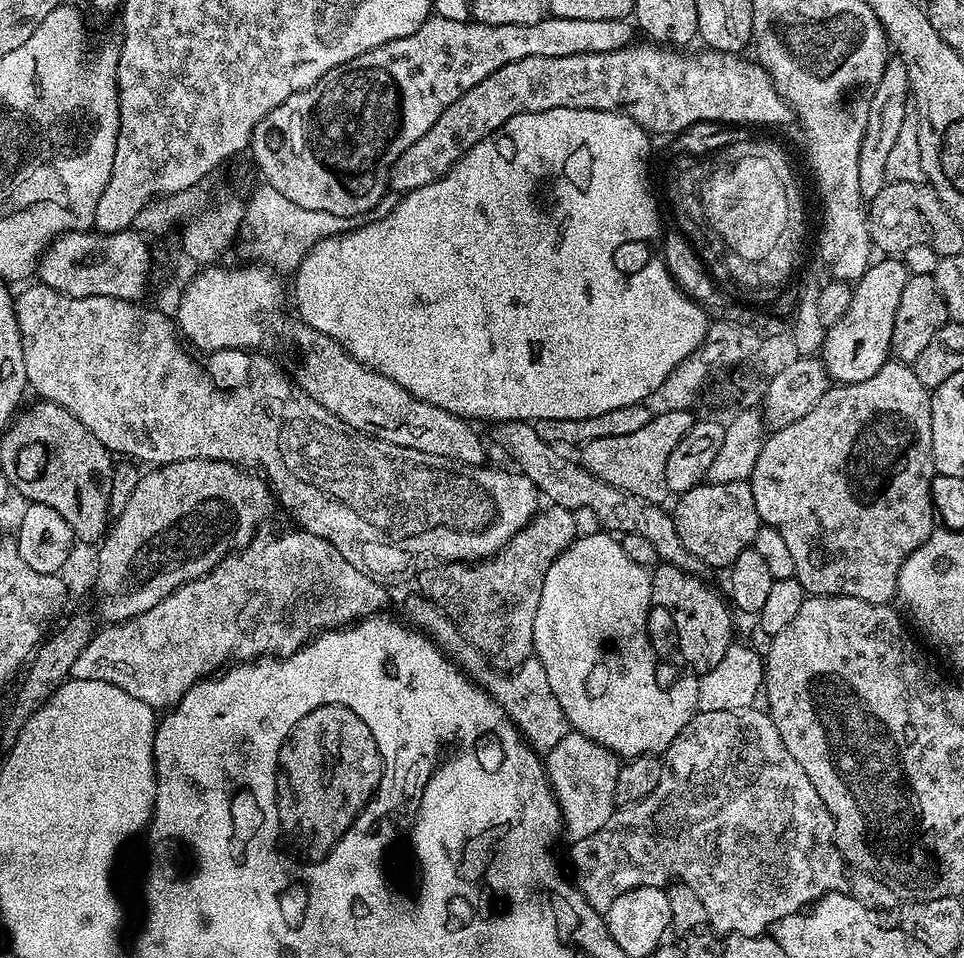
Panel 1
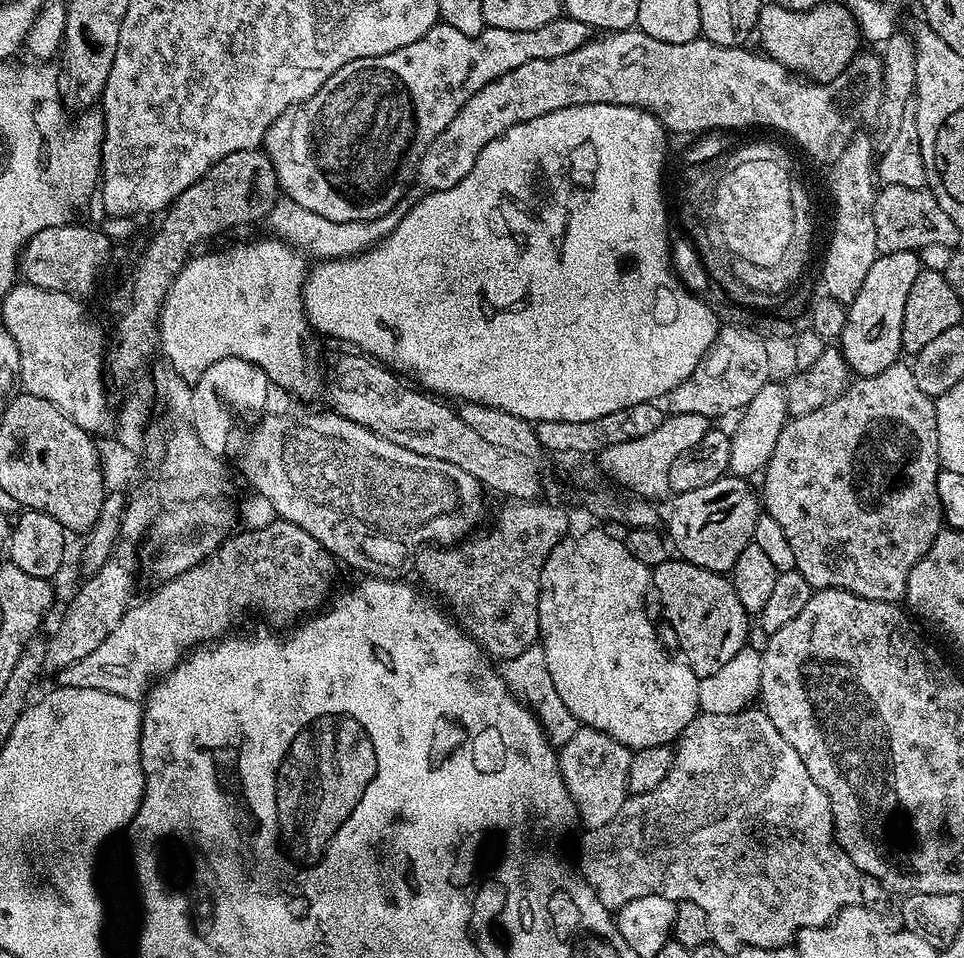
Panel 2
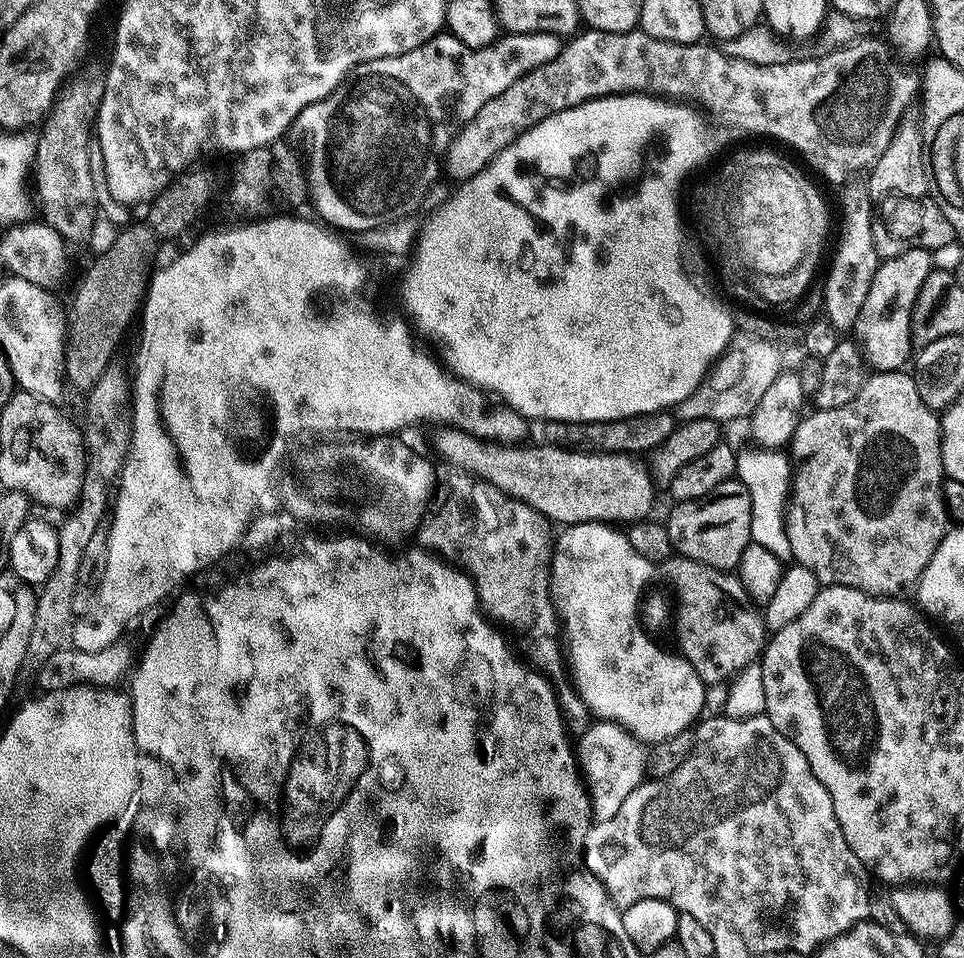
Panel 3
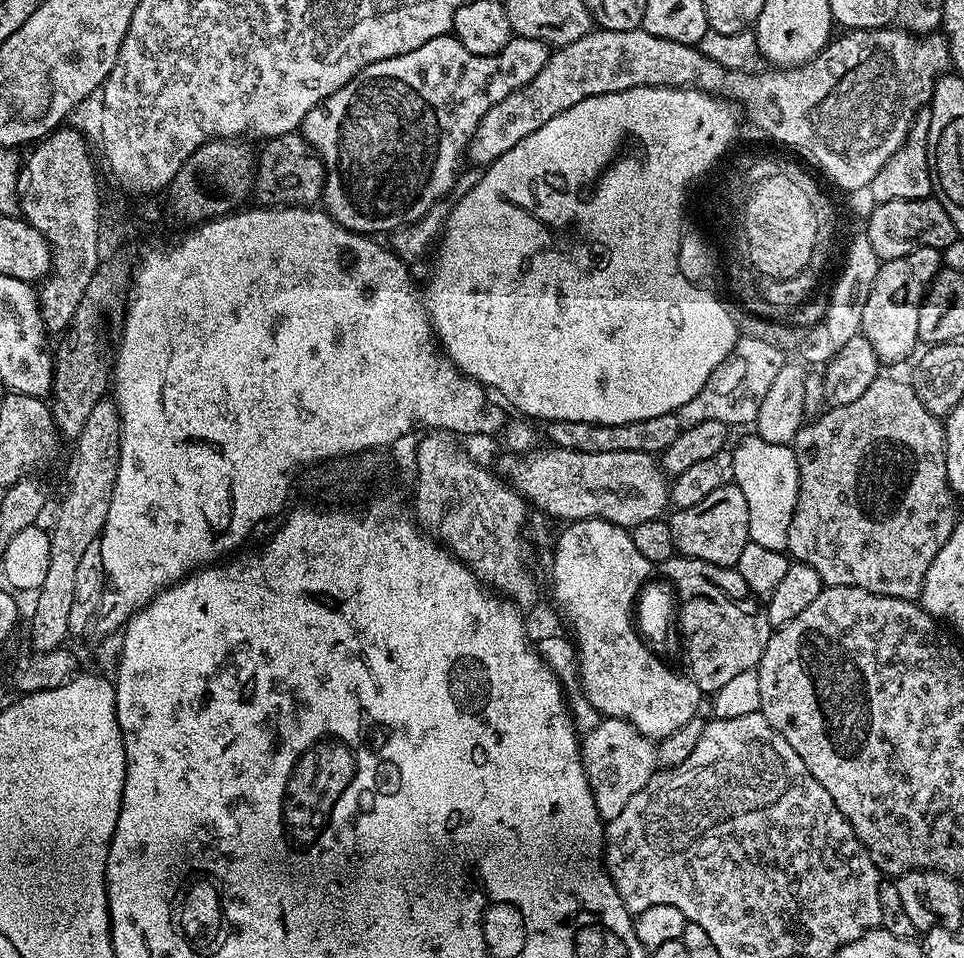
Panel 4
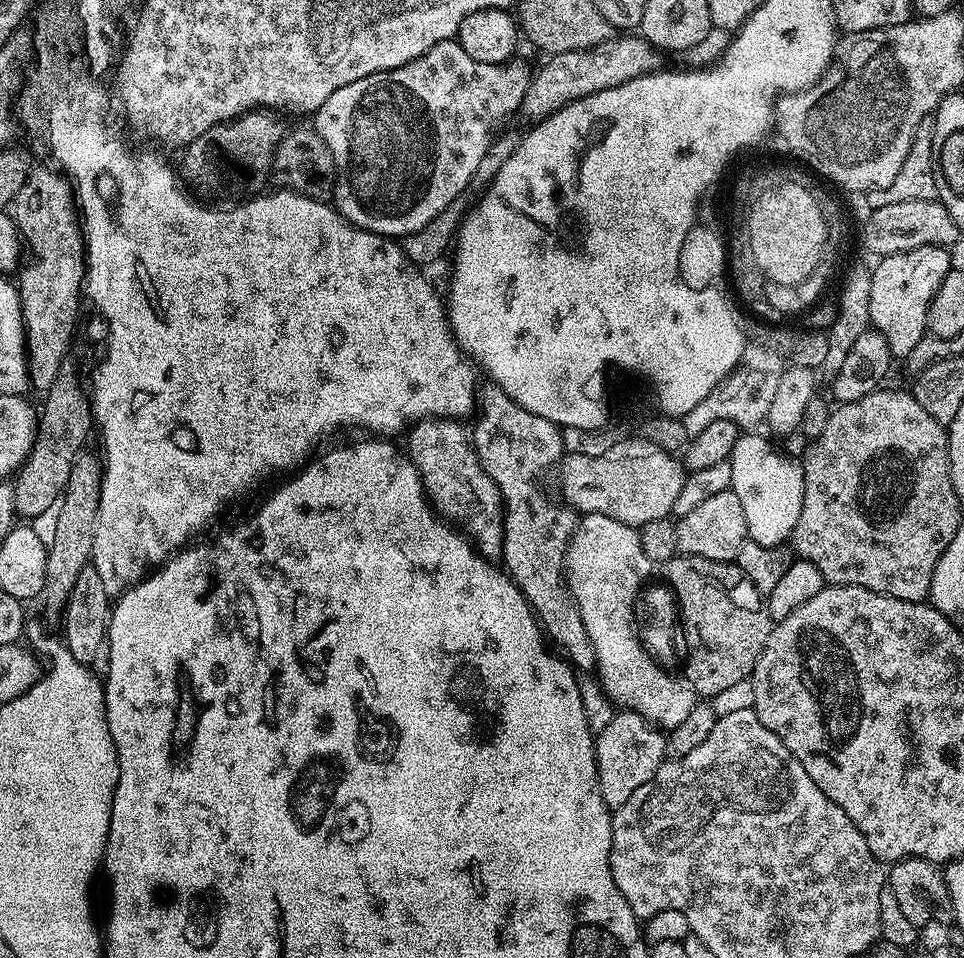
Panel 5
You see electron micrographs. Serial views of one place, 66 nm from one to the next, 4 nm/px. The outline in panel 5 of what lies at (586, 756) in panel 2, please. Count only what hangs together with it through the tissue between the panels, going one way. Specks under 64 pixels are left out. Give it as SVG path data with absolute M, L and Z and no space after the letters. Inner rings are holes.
M627 710L617 711L617 716L595 733L596 737L596 773L598 786L602 790L602 798L609 809L615 810L638 790L638 786L646 786L650 778L659 770L666 759L664 750L665 733L653 726L642 714Z

